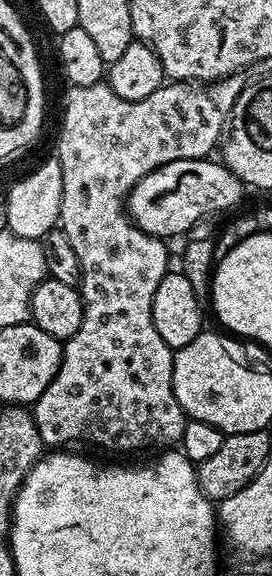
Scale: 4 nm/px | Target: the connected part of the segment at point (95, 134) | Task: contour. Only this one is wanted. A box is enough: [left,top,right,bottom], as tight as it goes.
[31,73,246,451]

